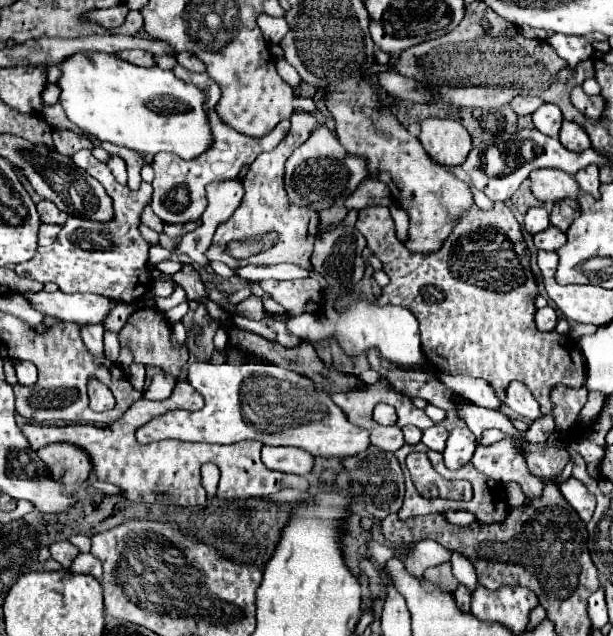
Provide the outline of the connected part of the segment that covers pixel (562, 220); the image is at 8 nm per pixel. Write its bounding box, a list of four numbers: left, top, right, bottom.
[550,200,580,232]

